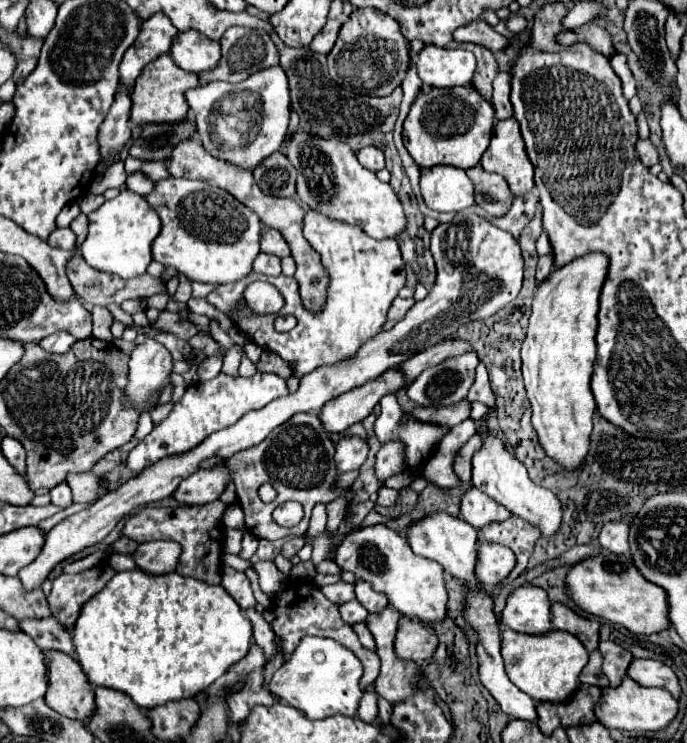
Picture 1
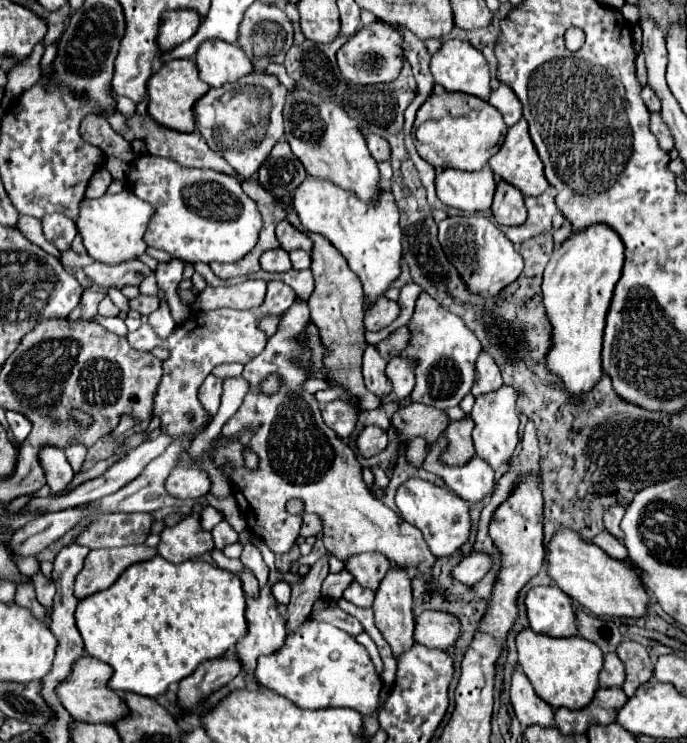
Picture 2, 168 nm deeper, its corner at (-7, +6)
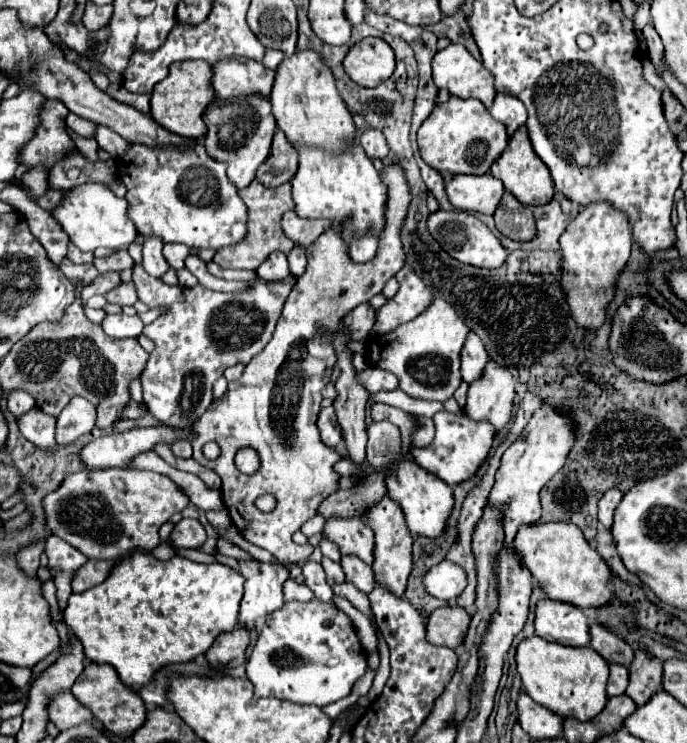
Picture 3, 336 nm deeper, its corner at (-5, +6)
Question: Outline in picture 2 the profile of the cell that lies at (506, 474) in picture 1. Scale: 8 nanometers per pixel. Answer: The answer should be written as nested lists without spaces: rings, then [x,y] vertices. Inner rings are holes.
[[[502,386],[496,392],[484,394],[476,398],[476,404],[470,412],[470,418],[476,422],[474,428],[474,448],[476,448],[476,456],[484,458],[484,462],[488,462],[494,470],[504,468],[504,464],[512,466],[512,458],[516,456],[518,448],[520,448],[520,438],[518,438],[518,414],[514,410],[516,406],[516,390],[512,390],[510,386]]]

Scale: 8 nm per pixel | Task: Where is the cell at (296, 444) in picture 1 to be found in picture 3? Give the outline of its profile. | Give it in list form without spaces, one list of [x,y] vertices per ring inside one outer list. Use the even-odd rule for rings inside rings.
[[[398,162],[384,164],[380,178],[388,188],[386,226],[378,238],[378,254],[370,262],[356,264],[350,258],[348,242],[342,238],[344,224],[322,232],[318,240],[306,248],[306,272],[296,280],[294,290],[288,294],[272,340],[246,366],[242,378],[230,382],[226,394],[214,400],[206,414],[194,422],[194,430],[166,430],[164,426],[152,426],[100,436],[78,452],[84,466],[90,470],[128,468],[132,458],[154,450],[156,444],[172,446],[178,438],[190,438],[194,448],[192,458],[220,476],[222,500],[240,534],[248,542],[274,554],[280,564],[306,562],[310,557],[307,546],[298,546],[292,536],[315,516],[322,498],[328,498],[334,490],[338,490],[336,480],[340,478],[332,470],[332,464],[336,464],[340,456],[336,450],[322,444],[316,428],[322,388],[330,382],[330,374],[336,364],[334,334],[340,320],[356,306],[380,294],[384,284],[404,266],[406,260],[400,232],[410,206],[410,186],[404,168]],[[210,440],[218,442],[222,450],[214,462],[206,460],[202,454],[202,446]],[[246,444],[254,448],[260,458],[258,470],[248,476],[234,464],[236,452],[246,448]],[[262,494],[276,496],[278,504],[274,512],[264,514],[254,506],[254,500]]]

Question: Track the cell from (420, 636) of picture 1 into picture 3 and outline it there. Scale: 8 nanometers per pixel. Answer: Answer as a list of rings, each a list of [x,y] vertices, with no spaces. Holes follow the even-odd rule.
[[[460,606],[436,608],[428,618],[428,640],[436,646],[448,646],[456,650],[464,642],[470,620],[470,614]]]

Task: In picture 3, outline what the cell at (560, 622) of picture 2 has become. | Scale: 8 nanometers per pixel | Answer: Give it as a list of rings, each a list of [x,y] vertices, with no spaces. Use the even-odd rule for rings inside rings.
[[[540,600],[536,606],[536,634],[548,642],[566,646],[588,646],[590,626],[580,608],[566,602]]]

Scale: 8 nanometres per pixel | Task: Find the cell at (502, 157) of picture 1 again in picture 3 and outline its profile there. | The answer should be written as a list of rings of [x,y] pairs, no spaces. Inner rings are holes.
[[[520,126],[514,136],[508,142],[508,148],[502,152],[502,156],[492,164],[490,174],[494,178],[500,178],[506,186],[506,190],[510,194],[514,194],[514,198],[518,198],[522,204],[528,206],[544,206],[546,202],[552,200],[554,196],[554,184],[550,178],[550,172],[546,170],[546,164],[534,154],[532,144],[528,140],[528,130],[526,126]]]

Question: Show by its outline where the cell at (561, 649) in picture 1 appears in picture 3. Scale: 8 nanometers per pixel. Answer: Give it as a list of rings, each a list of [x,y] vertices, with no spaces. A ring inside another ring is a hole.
[[[530,636],[518,644],[516,664],[526,694],[536,704],[552,710],[562,718],[588,722],[606,706],[608,662],[598,658],[598,652],[592,648],[568,648],[542,640],[540,636]]]

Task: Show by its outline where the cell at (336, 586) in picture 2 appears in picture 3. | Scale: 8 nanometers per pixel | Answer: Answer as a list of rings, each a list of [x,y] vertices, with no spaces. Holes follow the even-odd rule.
[[[322,558],[322,568],[324,568],[324,572],[326,572],[326,580],[328,580],[328,584],[344,582],[342,566],[340,566],[338,562],[332,562],[330,558]]]

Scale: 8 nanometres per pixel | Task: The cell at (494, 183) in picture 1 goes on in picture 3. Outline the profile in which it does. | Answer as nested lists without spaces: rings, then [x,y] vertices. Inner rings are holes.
[[[504,194],[500,200],[500,206],[494,214],[496,220],[496,228],[516,240],[516,242],[530,242],[530,238],[536,236],[536,222],[534,216],[530,212],[530,206],[520,204],[512,194]]]

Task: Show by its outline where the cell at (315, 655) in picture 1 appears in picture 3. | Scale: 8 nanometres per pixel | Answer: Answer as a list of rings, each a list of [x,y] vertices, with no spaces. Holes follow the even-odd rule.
[[[312,598],[310,602],[286,602],[282,610],[274,610],[266,618],[258,642],[246,660],[246,676],[254,684],[258,696],[272,696],[298,704],[314,704],[318,708],[332,704],[350,694],[354,682],[366,672],[366,652],[354,632],[350,618],[334,604]]]

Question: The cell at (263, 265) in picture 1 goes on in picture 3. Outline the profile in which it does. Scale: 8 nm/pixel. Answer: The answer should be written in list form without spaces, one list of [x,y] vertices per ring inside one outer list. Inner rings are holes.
[[[284,252],[270,254],[270,258],[266,258],[266,262],[262,262],[262,266],[256,270],[256,274],[264,280],[284,280],[286,276],[290,276],[286,254]]]

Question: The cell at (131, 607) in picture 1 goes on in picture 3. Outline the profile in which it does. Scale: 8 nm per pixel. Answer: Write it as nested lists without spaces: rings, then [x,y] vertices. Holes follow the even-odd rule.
[[[148,552],[122,558],[110,578],[82,594],[72,594],[64,622],[82,642],[86,658],[116,668],[126,686],[144,686],[152,674],[172,662],[204,654],[218,634],[238,624],[244,578],[224,564],[198,564],[182,556],[158,560]]]

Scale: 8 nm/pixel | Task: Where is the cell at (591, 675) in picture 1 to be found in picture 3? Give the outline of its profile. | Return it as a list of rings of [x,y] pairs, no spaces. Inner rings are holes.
[[[610,664],[610,680],[608,680],[608,696],[620,696],[628,686],[628,668]]]

